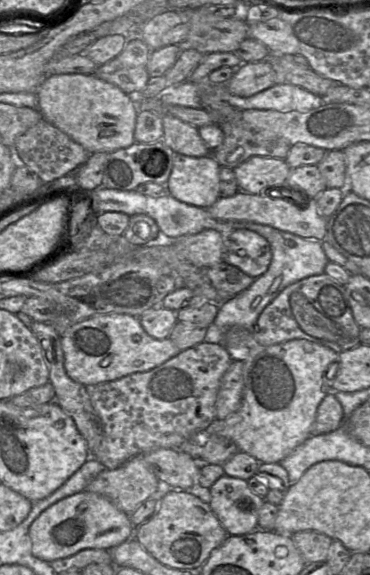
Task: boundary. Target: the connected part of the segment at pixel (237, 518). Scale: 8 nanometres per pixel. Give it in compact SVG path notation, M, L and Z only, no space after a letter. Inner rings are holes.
M224 474L205 495L228 535L244 535L258 528L259 510L265 498L255 494L246 480Z

